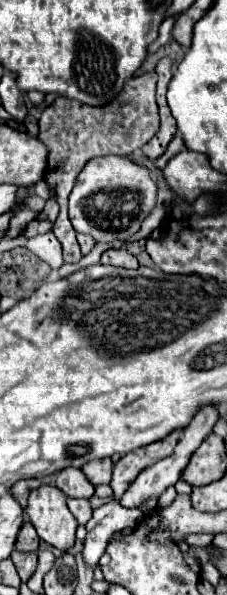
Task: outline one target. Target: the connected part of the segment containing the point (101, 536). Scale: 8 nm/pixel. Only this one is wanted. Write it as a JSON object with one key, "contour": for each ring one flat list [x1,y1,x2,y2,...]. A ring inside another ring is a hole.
{"contour":[[116,500,108,502,94,510,94,516,86,524,88,536,84,540,82,558,88,568,96,568,100,556,104,554,110,538,120,532,122,528,136,528,144,518,142,510,128,510,122,508]]}

